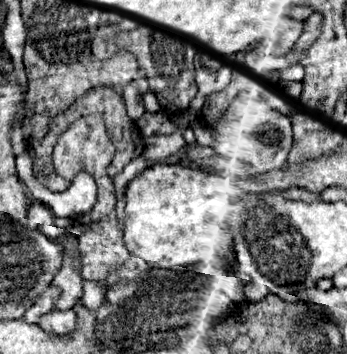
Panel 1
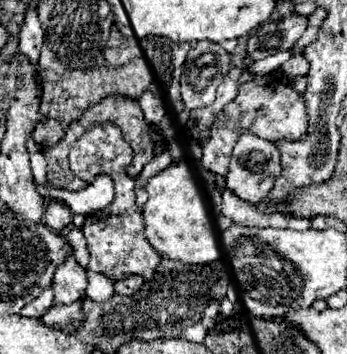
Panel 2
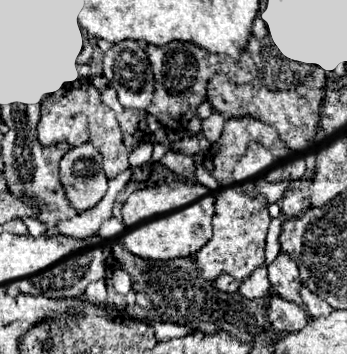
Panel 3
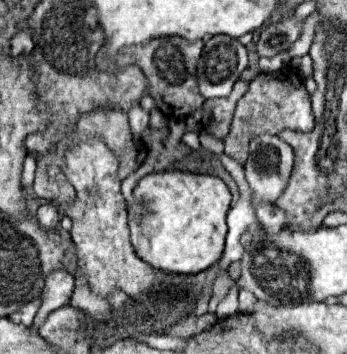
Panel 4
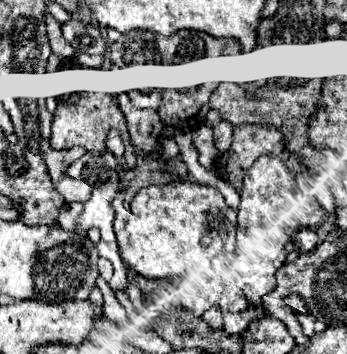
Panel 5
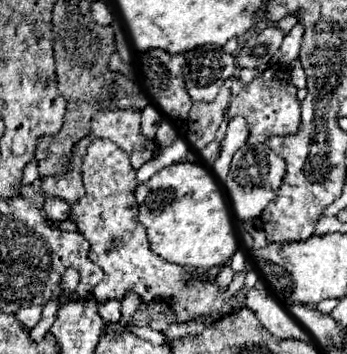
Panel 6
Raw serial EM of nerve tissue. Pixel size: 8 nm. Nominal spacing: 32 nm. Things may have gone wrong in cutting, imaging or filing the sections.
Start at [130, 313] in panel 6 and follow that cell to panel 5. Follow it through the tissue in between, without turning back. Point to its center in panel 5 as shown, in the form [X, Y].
[212, 317]

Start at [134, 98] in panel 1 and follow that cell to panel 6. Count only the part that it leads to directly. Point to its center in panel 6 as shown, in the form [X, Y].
[151, 118]

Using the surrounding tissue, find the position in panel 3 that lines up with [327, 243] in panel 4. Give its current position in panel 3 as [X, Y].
[23, 252]

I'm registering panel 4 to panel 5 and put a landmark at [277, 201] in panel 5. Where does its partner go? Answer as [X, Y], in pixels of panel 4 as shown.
[86, 183]

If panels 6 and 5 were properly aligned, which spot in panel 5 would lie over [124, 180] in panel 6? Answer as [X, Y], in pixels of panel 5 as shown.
[249, 201]

